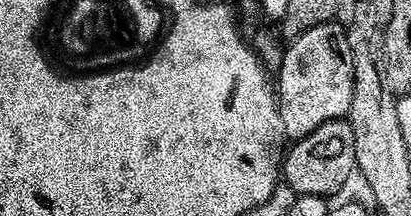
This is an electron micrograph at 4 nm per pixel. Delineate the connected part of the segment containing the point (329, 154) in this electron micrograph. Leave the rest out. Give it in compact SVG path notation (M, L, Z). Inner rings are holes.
M327 121L309 135L294 141L281 160L281 176L294 195L335 193L352 177L355 165L355 145L350 121Z

